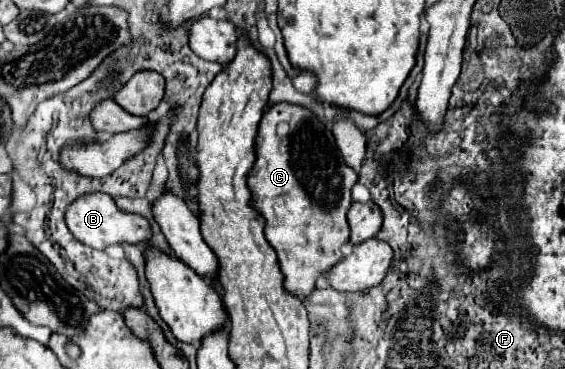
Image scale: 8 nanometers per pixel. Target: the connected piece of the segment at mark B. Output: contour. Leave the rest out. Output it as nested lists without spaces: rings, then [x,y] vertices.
[[[104,192],[86,194],[86,196],[78,198],[74,204],[70,204],[66,210],[66,224],[68,224],[70,232],[82,244],[92,246],[96,250],[104,250],[114,244],[140,244],[140,242],[152,240],[152,228],[150,228],[148,220],[140,214],[120,210],[116,200]]]

